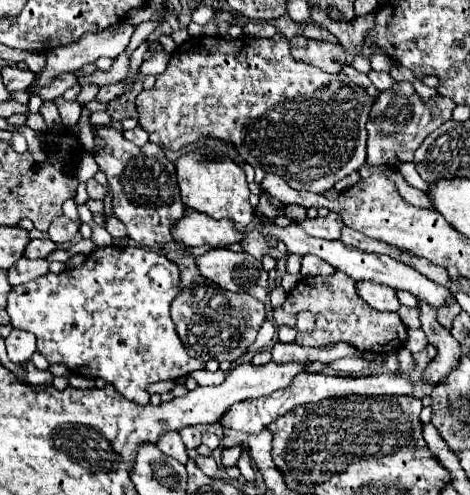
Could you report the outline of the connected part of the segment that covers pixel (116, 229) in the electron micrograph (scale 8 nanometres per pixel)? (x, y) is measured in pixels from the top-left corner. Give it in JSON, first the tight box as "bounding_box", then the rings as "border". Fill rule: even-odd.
{"bounding_box":[106,216,126,240],"border":[[[110,216],[110,218],[108,218],[106,230],[112,234],[114,240],[122,240],[122,238],[126,238],[126,226],[124,226],[116,216]]]}

